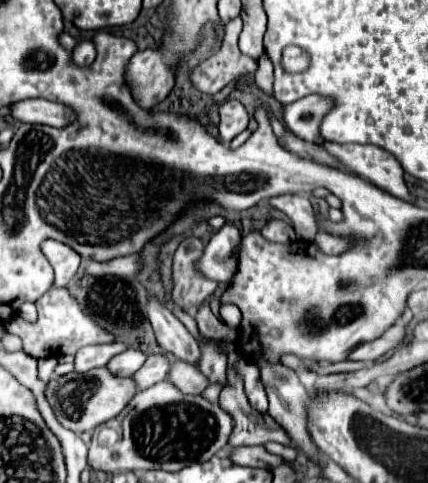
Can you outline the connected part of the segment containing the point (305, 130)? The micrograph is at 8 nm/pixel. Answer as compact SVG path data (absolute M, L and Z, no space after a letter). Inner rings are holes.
M305 96L289 106L285 106L285 122L287 128L291 132L295 132L295 136L299 136L301 140L307 142L315 142L315 144L323 144L323 136L319 132L321 126L321 118L327 116L327 112L333 108L333 100L329 96Z

